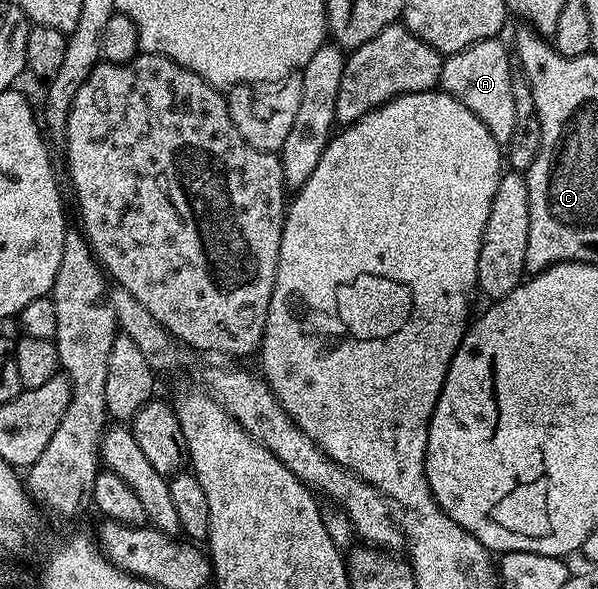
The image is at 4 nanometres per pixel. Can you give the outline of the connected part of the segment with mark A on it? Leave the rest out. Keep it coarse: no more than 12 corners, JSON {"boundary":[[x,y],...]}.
{"boundary":[[499,38],[447,56],[438,87],[497,143],[514,133],[514,59]]}

